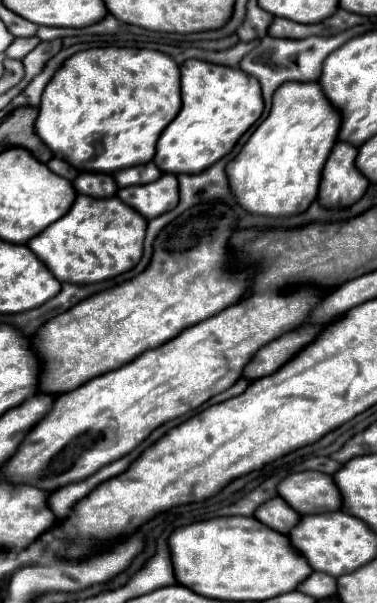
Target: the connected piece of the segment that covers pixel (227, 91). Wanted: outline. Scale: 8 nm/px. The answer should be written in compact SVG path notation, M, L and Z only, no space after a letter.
M187 60L181 66L181 96L183 96L183 108L177 114L177 118L163 130L159 142L157 142L157 152L153 156L155 166L159 166L161 172L165 174L197 174L203 172L205 168L213 166L217 160L227 156L237 140L261 118L263 114L263 96L261 96L261 86L255 82L255 78L249 78L237 68L227 68L227 66L217 66L201 60Z

